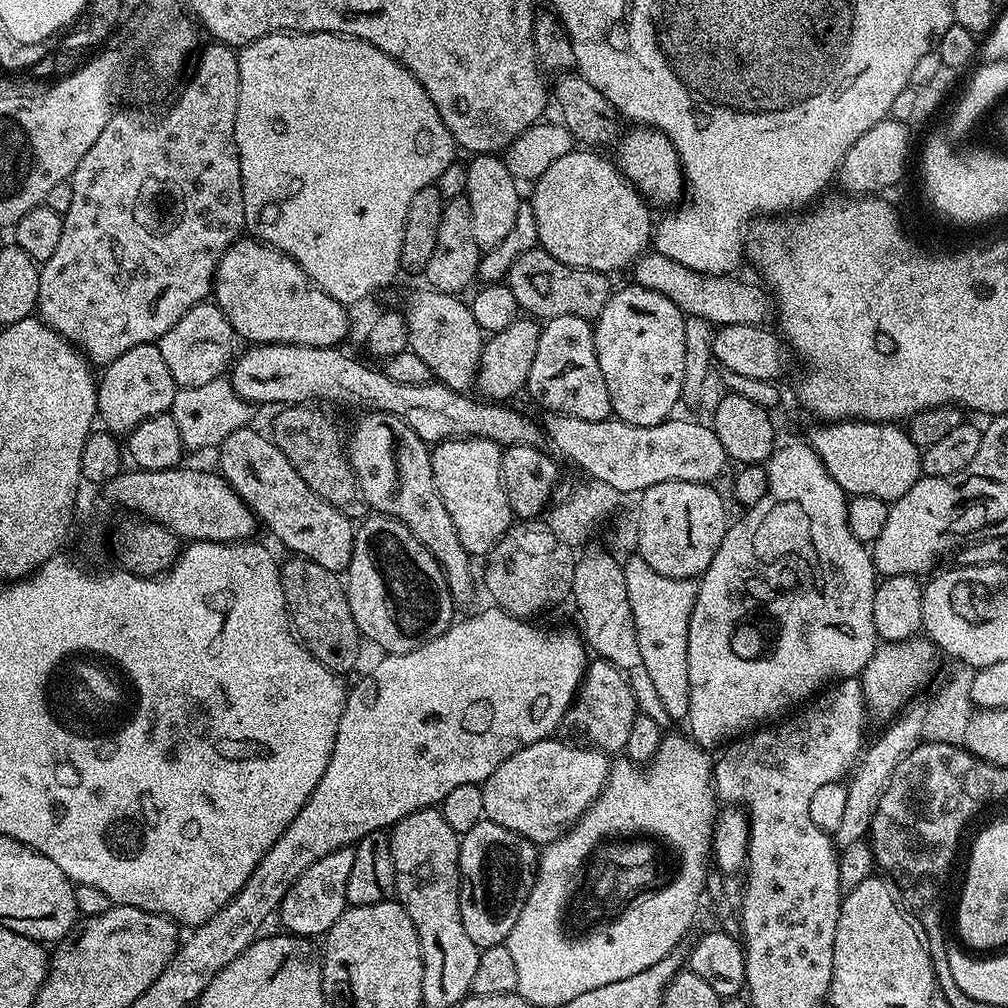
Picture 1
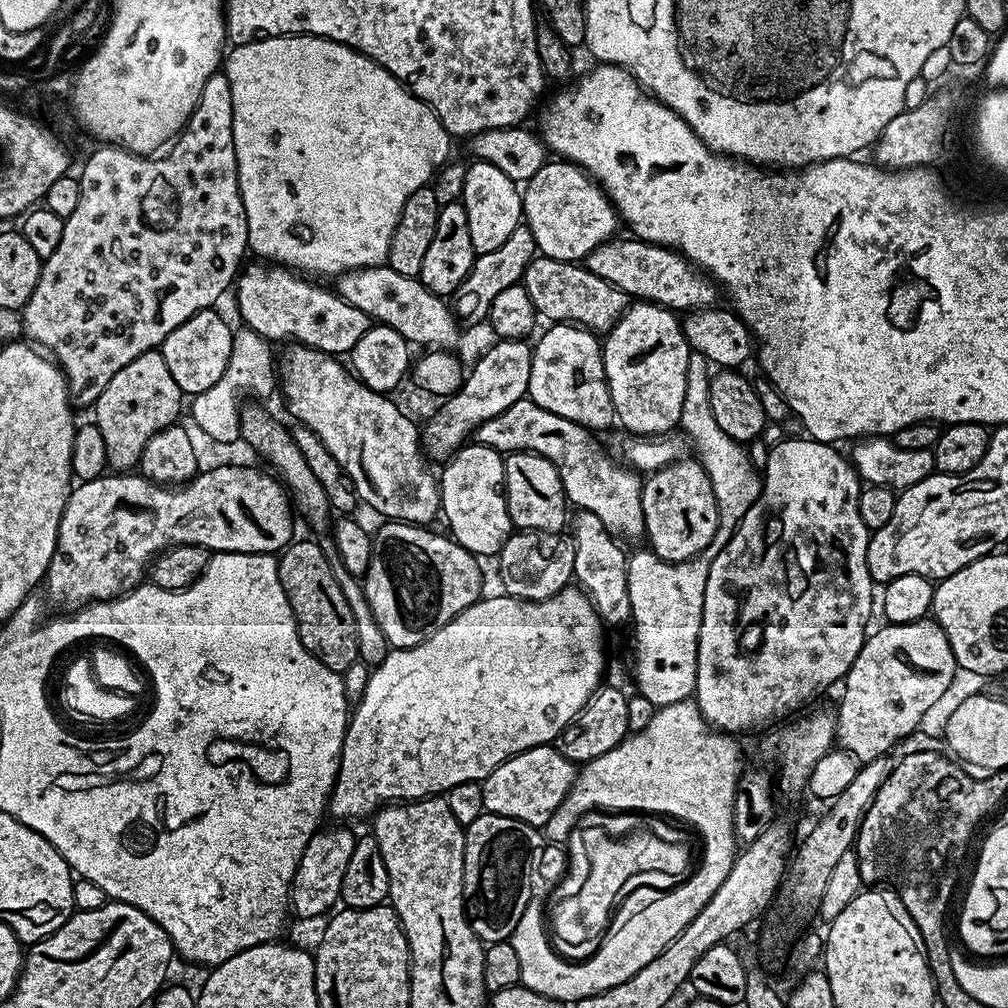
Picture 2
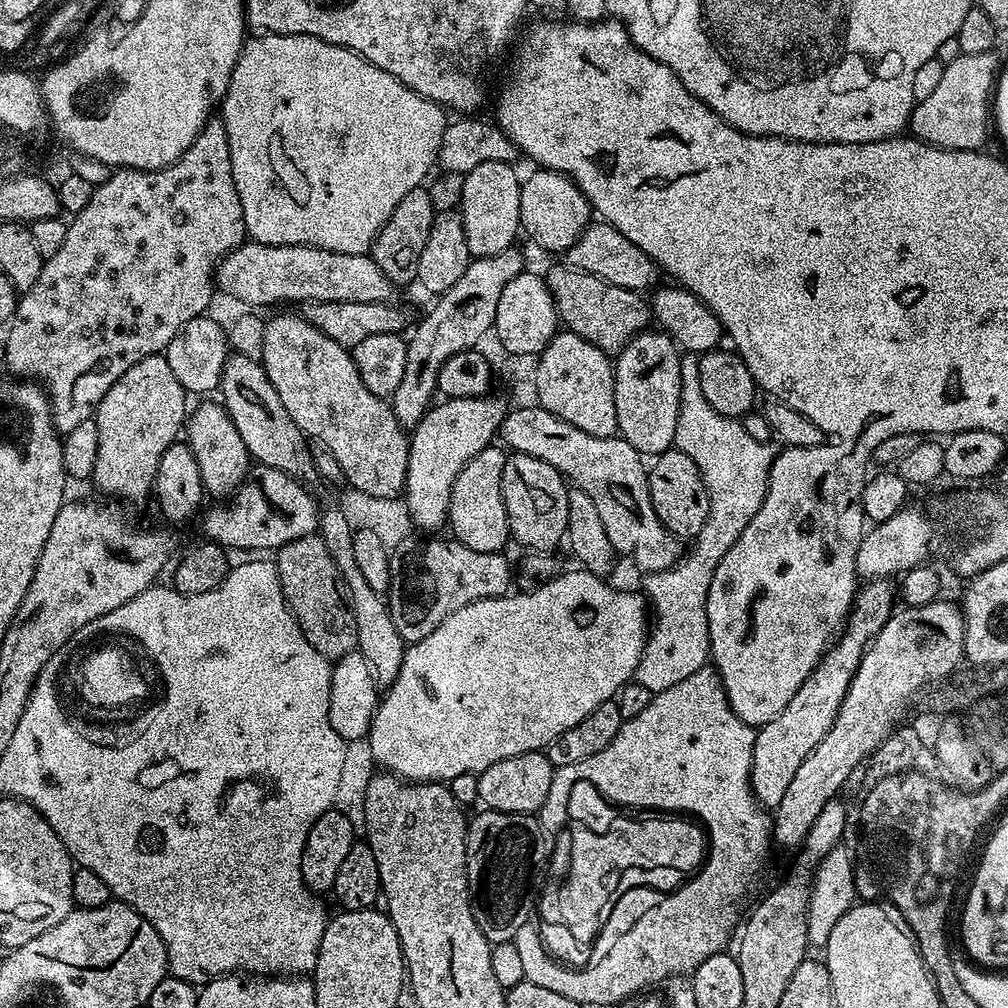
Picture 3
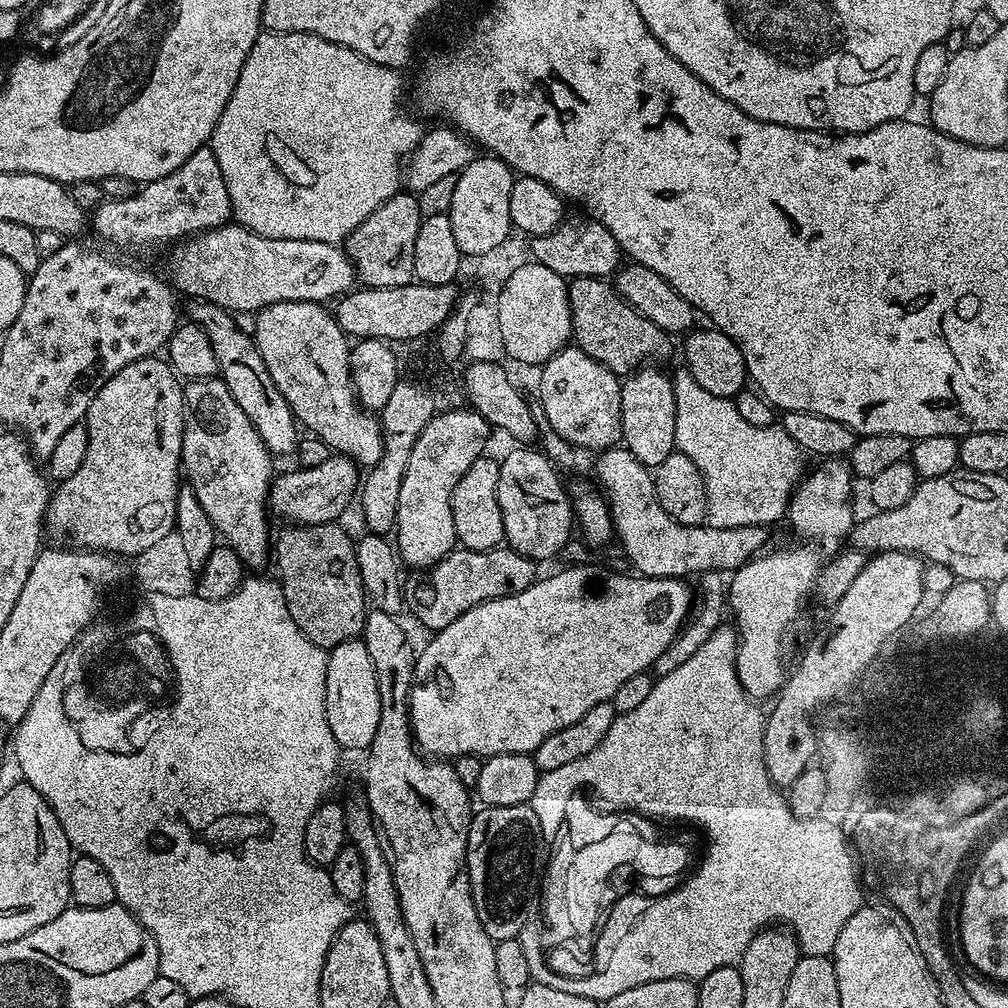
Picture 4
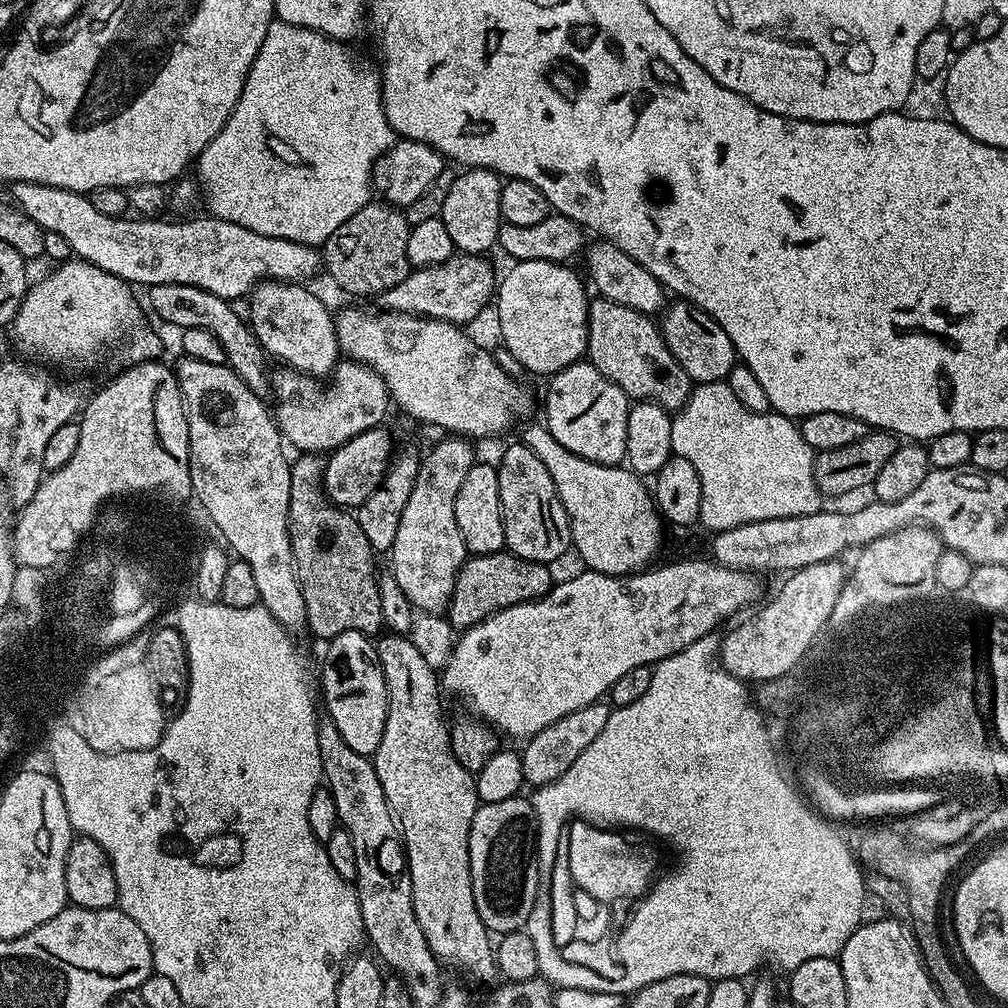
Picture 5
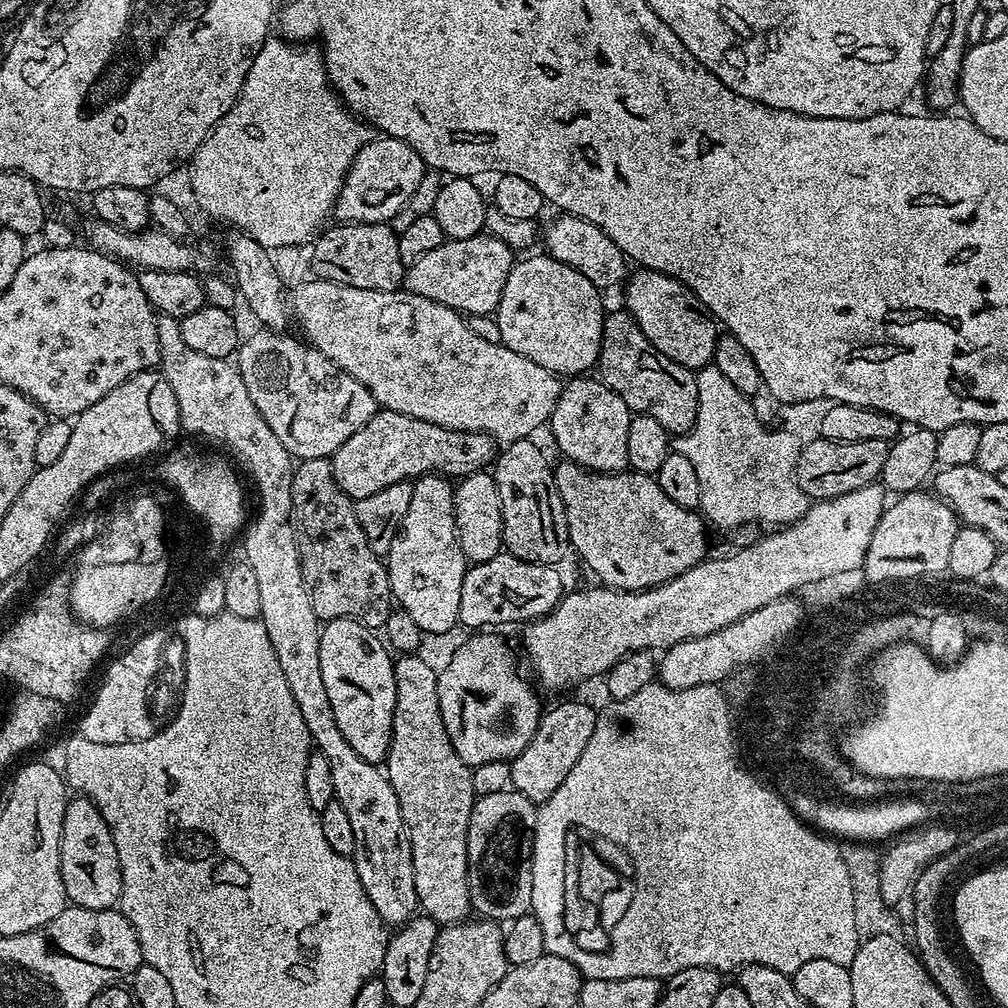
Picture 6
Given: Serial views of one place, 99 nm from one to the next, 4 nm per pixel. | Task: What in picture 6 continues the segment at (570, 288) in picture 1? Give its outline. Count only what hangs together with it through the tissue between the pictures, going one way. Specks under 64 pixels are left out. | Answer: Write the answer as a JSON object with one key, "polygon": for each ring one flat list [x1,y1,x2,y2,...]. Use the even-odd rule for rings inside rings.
{"polygon":[[627,310,609,311,604,317,604,337,600,347,598,376,604,385,637,416,649,416,673,437,683,436,698,418,698,382,696,372,682,366,666,354,656,352,652,343,640,333]]}

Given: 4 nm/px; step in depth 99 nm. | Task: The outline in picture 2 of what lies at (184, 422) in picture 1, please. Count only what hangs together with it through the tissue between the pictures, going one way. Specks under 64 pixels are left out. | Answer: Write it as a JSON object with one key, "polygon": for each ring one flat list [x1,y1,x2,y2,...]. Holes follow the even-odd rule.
{"polygon":[[240,326,237,327,232,333,230,361,227,363,226,371,222,374,222,378,210,386,210,389,204,391,202,394,198,394,191,399,190,411,188,411,189,417,200,428,207,432,209,436,213,436,214,439,220,442,232,442,240,438,240,410,242,407,242,399,240,398,246,394,254,394,257,399,270,397,273,392,278,388,278,374,276,371,276,354,272,352,273,345,271,341,262,338,254,330]]}

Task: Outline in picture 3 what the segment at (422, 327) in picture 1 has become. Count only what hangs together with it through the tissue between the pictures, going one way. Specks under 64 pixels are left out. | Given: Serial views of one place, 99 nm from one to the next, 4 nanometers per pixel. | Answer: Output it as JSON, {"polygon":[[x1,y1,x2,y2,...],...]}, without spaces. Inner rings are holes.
{"polygon":[[245,242,239,244,236,248,233,248,227,256,221,259,220,263,216,265,216,274,214,277,214,284,217,289,220,288,224,292,229,292,236,300,241,300,244,306,256,306,252,304,300,304,299,306,307,305,309,302,314,304,321,304,322,302,376,302,382,301,387,303,393,296,394,286,382,273,376,263,373,262,371,255,364,253,362,255,354,254,338,254,334,250,322,250,321,248,311,248,308,244,294,244,291,242,285,242,285,244,251,244,251,242]]}

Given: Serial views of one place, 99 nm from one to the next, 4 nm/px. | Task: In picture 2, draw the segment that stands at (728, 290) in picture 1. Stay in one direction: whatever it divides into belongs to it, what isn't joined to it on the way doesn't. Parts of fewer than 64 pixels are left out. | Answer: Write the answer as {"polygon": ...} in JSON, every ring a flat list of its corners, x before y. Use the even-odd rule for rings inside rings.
{"polygon":[[613,238,599,244,586,258,586,266,598,278,606,278,636,302,661,304,673,310,711,308,717,303,718,285,707,272,700,271,685,256,664,248,661,244,648,244,645,240]]}

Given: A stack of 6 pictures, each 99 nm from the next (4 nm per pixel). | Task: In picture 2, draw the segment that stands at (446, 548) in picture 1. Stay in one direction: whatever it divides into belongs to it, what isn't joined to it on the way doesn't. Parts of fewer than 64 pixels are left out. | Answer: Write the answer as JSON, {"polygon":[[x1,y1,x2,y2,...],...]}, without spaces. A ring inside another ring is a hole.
{"polygon":[[295,342,289,343,288,348,284,353,279,353,278,356,278,388,282,393,284,391,284,404,288,407,288,412,293,416,293,421,296,424,304,424,310,430,314,430,314,434,318,434,318,438,322,438,322,446,326,446,326,450,330,450,330,454,340,464,340,472,343,475,348,475,352,479,352,484,356,487,356,492,373,508,376,512,381,512,384,518,387,518,392,522,403,522,405,524,418,524,421,526,431,525,432,519,441,515,440,510,440,486,437,477,434,472,428,469,429,461,426,459,426,453,422,447,422,432,416,424,395,404,390,400,385,393,376,392,374,389,370,389,359,379,359,377,353,374,345,365,340,365,341,361,329,354,329,352,319,352,313,348,308,348,304,344,298,344]]}

